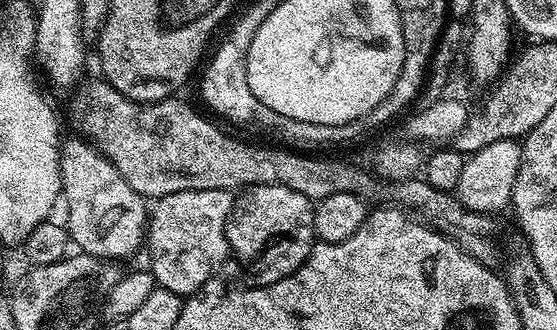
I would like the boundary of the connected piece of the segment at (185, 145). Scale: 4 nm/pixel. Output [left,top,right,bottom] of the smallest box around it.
[71,79,499,267]

